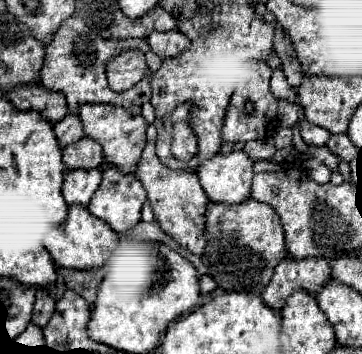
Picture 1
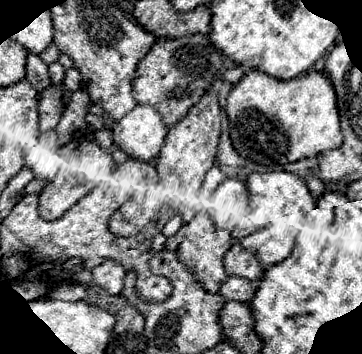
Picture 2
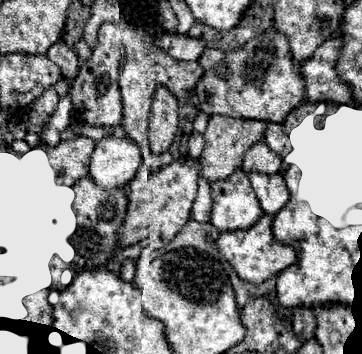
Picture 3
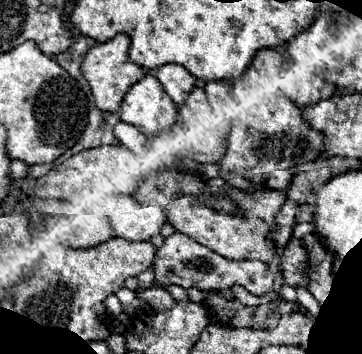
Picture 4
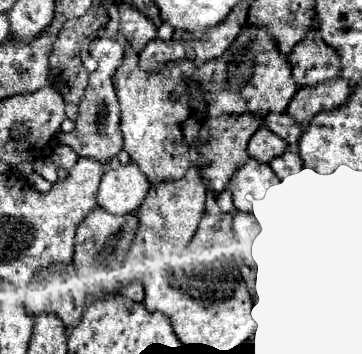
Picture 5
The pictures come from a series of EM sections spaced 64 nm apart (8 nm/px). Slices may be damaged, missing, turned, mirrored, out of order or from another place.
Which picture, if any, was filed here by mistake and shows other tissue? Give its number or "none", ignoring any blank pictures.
none

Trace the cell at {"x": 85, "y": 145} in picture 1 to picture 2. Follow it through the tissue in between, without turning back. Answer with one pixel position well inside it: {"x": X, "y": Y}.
{"x": 239, "y": 261}

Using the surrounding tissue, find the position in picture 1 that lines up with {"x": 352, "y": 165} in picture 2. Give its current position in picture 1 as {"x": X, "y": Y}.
{"x": 66, "y": 327}

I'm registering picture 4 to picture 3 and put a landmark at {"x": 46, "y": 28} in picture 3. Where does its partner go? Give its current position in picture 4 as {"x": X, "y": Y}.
{"x": 232, "y": 338}

